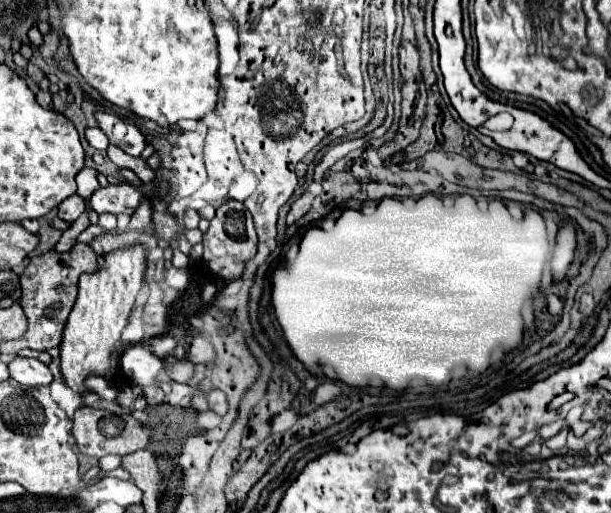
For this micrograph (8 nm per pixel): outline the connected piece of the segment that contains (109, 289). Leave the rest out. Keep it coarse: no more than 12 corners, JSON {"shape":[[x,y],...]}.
{"shape":[[144,249],[80,277],[60,343],[78,395],[104,377],[142,287]]}

